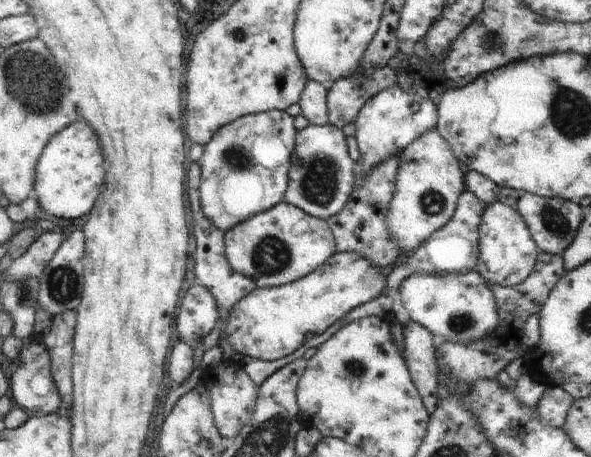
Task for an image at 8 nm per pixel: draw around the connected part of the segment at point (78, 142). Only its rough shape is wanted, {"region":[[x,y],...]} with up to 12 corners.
{"region":[[75,121],[50,137],[34,171],[54,217],[88,215],[102,193],[104,153]]}

